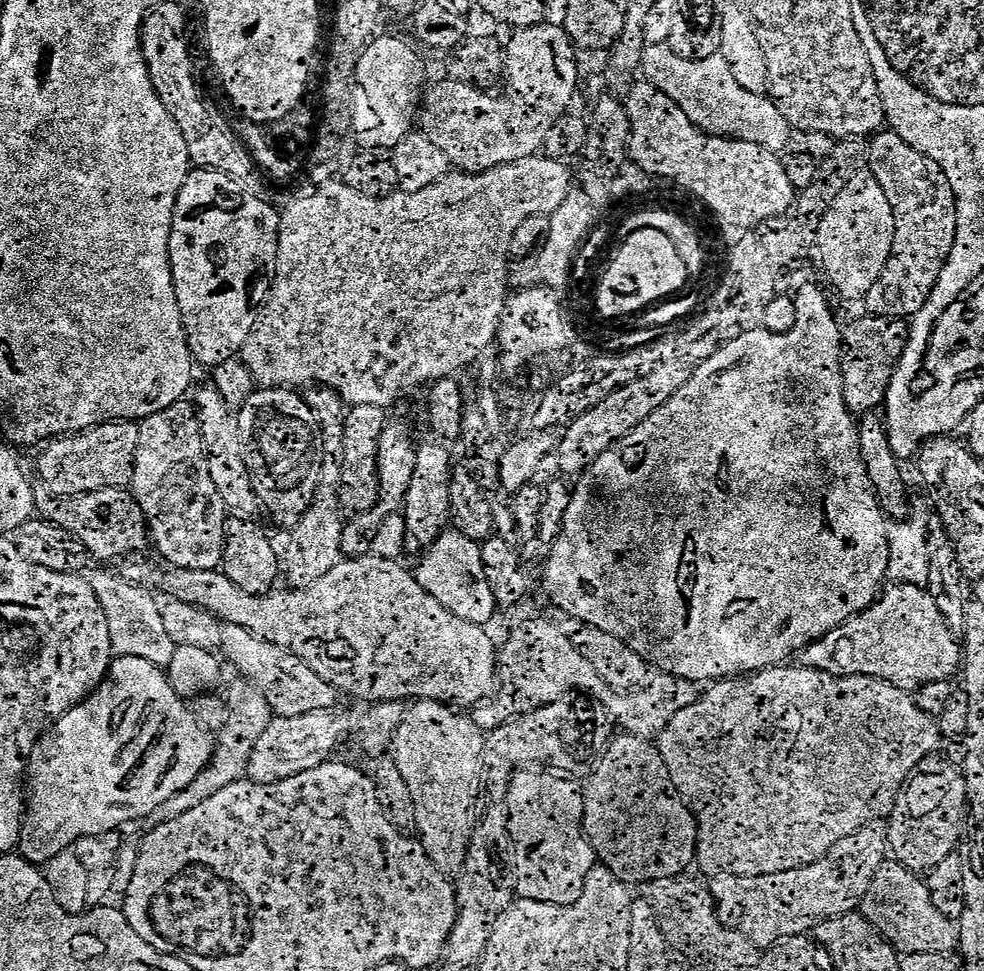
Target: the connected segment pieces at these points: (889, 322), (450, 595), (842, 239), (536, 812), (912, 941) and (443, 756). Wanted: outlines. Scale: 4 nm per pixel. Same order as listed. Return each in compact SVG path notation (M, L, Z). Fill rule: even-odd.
M865 315L845 325L841 333L843 398L853 415L879 409L888 395L889 384L907 348L909 325L903 320Z
M449 530L424 549L419 560L418 579L421 586L434 598L438 598L438 602L442 602L450 614L458 614L458 618L466 618L466 622L491 625L492 615L498 612L498 605L490 590L490 582L486 582L484 577L482 550L477 541L466 538L461 532Z
M861 170L858 174L854 174L854 178L850 178L850 182L846 182L846 186L838 194L836 201L825 212L816 235L814 252L815 255L820 255L820 264L824 267L829 282L836 287L837 294L845 296L848 300L860 302L870 290L870 286L878 282L890 258L893 242L894 210L890 206L890 198L886 198L886 190L882 190L878 178L874 178L871 170Z
M520 770L515 773L516 783L512 788L511 807L513 808L513 828L516 835L516 844L511 848L514 857L519 861L519 887L523 892L521 900L533 900L534 902L546 902L547 904L573 904L578 902L578 898L582 894L582 890L586 886L586 878L591 874L592 869L597 867L598 857L592 843L588 840L584 830L584 792L576 789L577 781L571 778L565 778L560 774L548 774L543 776L540 770Z
M885 862L874 874L870 890L864 896L862 915L880 931L897 953L951 953L958 944L958 928L930 902L927 883L917 873L895 862Z
M417 700L411 705L412 708L404 717L399 717L395 732L392 733L392 747L390 756L393 756L394 767L400 773L400 779L406 782L406 786L410 786L410 798L414 802L414 814L416 815L415 831L418 833L420 845L426 850L426 854L430 858L430 862L434 862L434 866L438 866L438 870L442 870L442 874L449 878L459 877L460 871L464 868L464 863L468 857L468 850L472 846L474 839L474 827L472 828L472 814L474 814L475 805L470 797L475 792L473 780L478 779L482 774L482 758L483 744L485 738L485 729L480 729L474 721L468 716L463 716L463 711L457 710L455 707L441 704L438 700Z

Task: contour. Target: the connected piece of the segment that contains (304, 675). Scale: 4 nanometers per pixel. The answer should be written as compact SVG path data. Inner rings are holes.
M224 624L220 638L220 648L225 661L228 660L244 676L249 676L256 683L259 692L264 695L268 705L276 716L294 718L298 714L310 714L314 710L335 709L338 693L326 678L318 678L302 658L278 646L274 642L266 642L258 638L250 630L242 626Z

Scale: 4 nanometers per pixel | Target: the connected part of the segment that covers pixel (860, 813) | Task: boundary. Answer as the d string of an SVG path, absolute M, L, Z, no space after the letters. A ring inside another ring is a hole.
M777 666L765 668L762 672L741 675L739 678L718 680L712 688L701 695L694 706L686 706L658 737L660 757L669 772L671 768L682 766L694 769L694 782L697 787L704 787L704 800L700 810L696 812L697 840L695 863L700 864L704 872L711 874L727 874L730 876L761 876L762 874L778 874L786 870L794 870L802 866L810 866L818 862L842 838L862 830L875 820L884 820L892 815L898 794L907 784L909 776L927 756L933 755L940 744L940 728L937 717L922 714L916 705L916 697L911 692L903 692L890 682L882 682L869 676L831 676L813 668L799 666Z

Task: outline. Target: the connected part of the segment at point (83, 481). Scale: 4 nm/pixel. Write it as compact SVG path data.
M122 420L53 439L40 456L40 480L55 497L83 498L107 488L131 489L139 433L139 423Z

